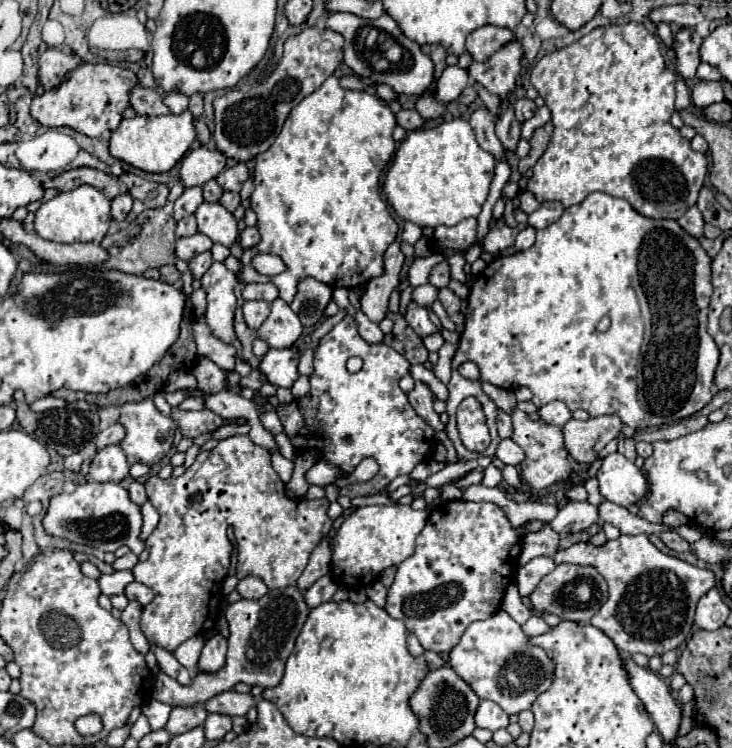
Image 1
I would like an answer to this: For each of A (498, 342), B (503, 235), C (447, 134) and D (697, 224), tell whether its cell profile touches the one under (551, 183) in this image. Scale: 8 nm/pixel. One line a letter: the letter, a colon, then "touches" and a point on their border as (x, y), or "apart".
A: touches (623, 199)
B: apart
C: apart
D: touches (686, 211)

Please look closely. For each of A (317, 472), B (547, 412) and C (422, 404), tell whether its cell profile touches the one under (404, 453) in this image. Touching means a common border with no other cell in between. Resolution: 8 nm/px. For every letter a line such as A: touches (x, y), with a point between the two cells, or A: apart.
A: touches (330, 466)
B: apart
C: touches (419, 415)

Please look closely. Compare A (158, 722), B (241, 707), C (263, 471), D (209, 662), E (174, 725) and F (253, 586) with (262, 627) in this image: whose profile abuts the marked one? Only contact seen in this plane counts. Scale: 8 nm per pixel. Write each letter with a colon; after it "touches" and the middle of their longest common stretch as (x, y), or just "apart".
A: touches (162, 701)
B: touches (217, 693)
C: touches (283, 587)
D: touches (222, 667)
E: touches (188, 705)
F: touches (257, 598)

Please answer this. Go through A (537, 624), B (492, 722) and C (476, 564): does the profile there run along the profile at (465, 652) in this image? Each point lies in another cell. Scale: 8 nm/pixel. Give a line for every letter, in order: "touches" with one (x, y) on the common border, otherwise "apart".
A: touches (524, 631)
B: touches (496, 703)
C: touches (467, 627)

